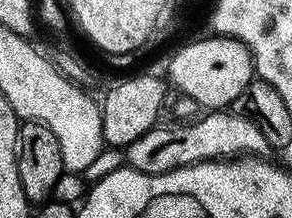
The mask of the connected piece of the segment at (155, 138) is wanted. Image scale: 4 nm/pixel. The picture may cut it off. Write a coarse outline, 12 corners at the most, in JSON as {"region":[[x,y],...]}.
{"region":[[226,109],[188,126],[157,124],[126,165],[164,174],[263,156],[262,129]]}

